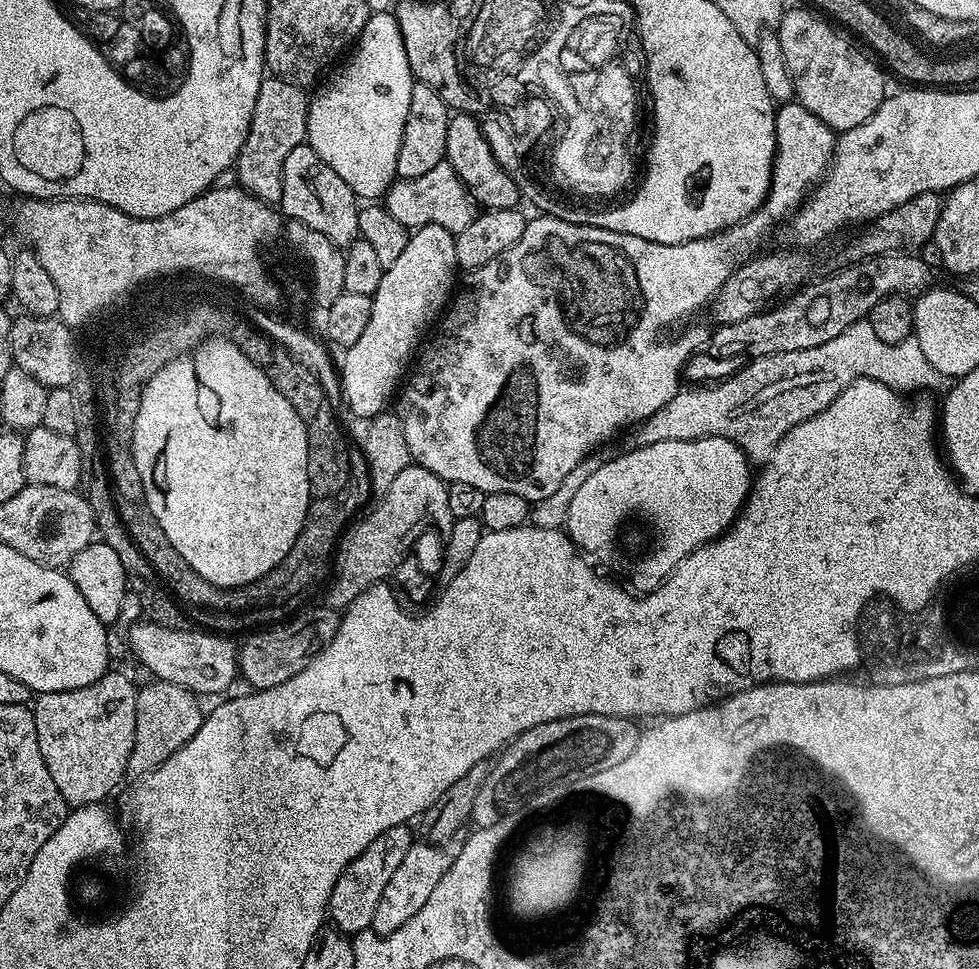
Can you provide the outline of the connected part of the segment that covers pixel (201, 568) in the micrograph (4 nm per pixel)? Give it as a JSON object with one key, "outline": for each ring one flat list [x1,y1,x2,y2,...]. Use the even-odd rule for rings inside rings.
{"outline":[[204,338,196,344,191,354,175,356,168,364,158,370,156,376,149,378,141,390,140,405,137,417,134,418,131,452,134,466,140,475,142,490,152,494,150,508,158,518,158,525,164,528,165,534,171,537,174,550,180,552,181,558,188,560,192,570,198,575,218,580,222,574,228,574,235,585,243,586,251,583,256,573,263,574,269,568,276,567,291,557,288,549,290,534,296,536,298,522,306,519,306,508,310,495,307,480,307,432,308,427,301,420,288,400,276,392,268,384,268,380,258,369,252,368,248,360,244,360,244,348,229,340]]}

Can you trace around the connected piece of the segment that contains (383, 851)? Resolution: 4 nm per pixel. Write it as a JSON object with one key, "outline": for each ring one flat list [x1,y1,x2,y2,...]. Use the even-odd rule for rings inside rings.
{"outline":[[408,824,390,826,390,830,382,830,346,870,334,882,334,890,330,894,327,915,331,923,339,931,345,934,355,934,372,927,374,910,378,906,378,898,382,898,382,890,386,890,386,882,390,882,394,870,398,870,398,865,402,863,402,858,406,858,406,850,414,843,414,832,412,836,411,827],[333,920,333,921,332,921]]}

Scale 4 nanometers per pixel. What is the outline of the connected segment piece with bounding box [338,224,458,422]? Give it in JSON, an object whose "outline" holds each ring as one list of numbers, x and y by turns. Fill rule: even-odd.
{"outline":[[427,224,415,229,406,242,406,250,382,274,382,282,378,290,372,295,372,309,370,322,366,322,366,330,362,330,362,338,354,342,343,353,344,365,339,365,340,391,343,403,348,403,348,408,356,416,361,416,364,422,385,411,389,407,388,399,401,387,403,377,409,371,410,361,421,343,420,335,424,332,428,320,435,321,445,311,450,300,448,284,457,283,458,265,456,263,456,237,442,226]]}

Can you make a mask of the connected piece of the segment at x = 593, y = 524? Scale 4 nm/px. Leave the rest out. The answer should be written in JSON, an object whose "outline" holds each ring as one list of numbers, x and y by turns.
{"outline":[[703,436,697,440,671,440,670,442,654,442,653,444,642,444,633,447,633,452,624,452,621,456,616,456,613,460,608,460,605,464,597,463,593,467,590,478,578,486,574,493,574,498,570,501,570,510,566,521,566,531,572,543,585,557,591,558,597,565,605,564,608,568,613,568,616,572,621,572,630,583,633,589,647,594,654,588,659,588,668,575,676,569,682,561,694,550,698,550,703,544,708,544,716,540,727,528,735,522,740,515,741,508,748,501,748,493,752,491,752,481,754,479,754,468,751,468,750,457,734,442,726,438,717,436]]}

